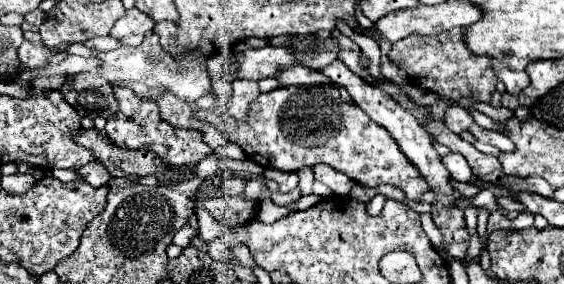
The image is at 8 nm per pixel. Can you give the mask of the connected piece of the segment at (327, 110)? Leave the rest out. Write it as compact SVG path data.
M281 86L277 90L259 94L259 98L251 102L249 114L243 120L235 120L235 118L227 116L227 112L219 114L219 106L215 106L211 110L203 110L203 108L195 110L195 118L217 126L227 136L227 140L239 144L243 148L245 156L249 160L261 164L263 168L297 172L299 168L315 166L319 162L323 162L363 186L391 184L391 186L403 190L407 200L413 200L413 202L421 202L421 196L425 192L431 192L431 186L427 184L427 180L423 180L423 176L419 176L419 170L415 170L415 164L411 164L403 156L403 152L399 150L399 146L391 138L391 134L383 126L375 124L357 104L343 102L339 98L339 92L335 86L333 88L331 86Z

